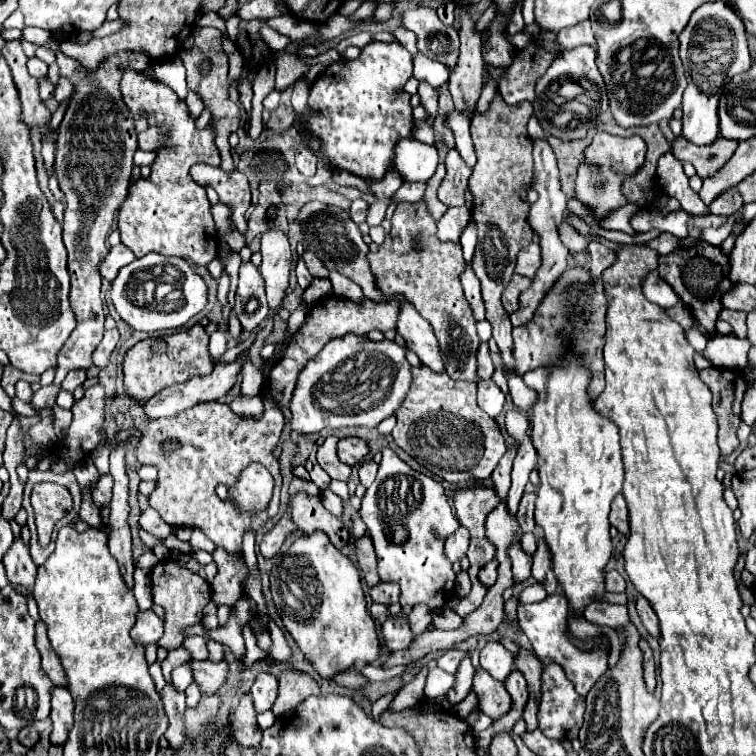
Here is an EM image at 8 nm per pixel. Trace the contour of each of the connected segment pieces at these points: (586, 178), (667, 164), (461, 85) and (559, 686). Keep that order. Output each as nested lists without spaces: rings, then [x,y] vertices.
[[[598,133],[592,141],[592,145],[586,149],[586,163],[580,165],[578,177],[576,177],[576,199],[590,205],[596,215],[594,219],[606,217],[610,211],[614,211],[620,205],[626,205],[622,197],[622,181],[626,175],[634,175],[636,169],[644,163],[646,145],[644,139],[638,135],[632,137],[614,137],[608,133]]]
[[[666,153],[664,157],[660,157],[658,161],[658,171],[656,171],[656,179],[660,189],[670,195],[676,197],[682,203],[682,209],[686,213],[692,213],[696,217],[704,217],[708,215],[708,205],[702,203],[702,199],[698,197],[698,193],[694,193],[688,185],[688,177],[682,169],[682,163],[672,155]]]
[[[468,13],[458,17],[460,29],[460,57],[456,69],[450,75],[448,87],[454,99],[454,105],[460,113],[474,115],[476,103],[482,91],[482,77],[484,77],[484,59],[482,59],[482,43],[480,35],[474,31],[474,21]]]
[[[546,665],[542,673],[542,701],[538,709],[538,723],[544,735],[558,741],[574,741],[584,721],[584,697],[576,693],[572,681],[566,677],[560,665]]]

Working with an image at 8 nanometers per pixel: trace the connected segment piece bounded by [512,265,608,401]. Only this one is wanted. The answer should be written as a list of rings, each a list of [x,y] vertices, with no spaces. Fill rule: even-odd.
[[[572,265],[568,267],[552,285],[552,289],[540,301],[534,317],[522,325],[514,327],[514,357],[516,357],[516,375],[524,375],[536,367],[548,365],[566,365],[570,357],[576,357],[584,367],[592,371],[592,381],[588,387],[588,397],[594,401],[604,389],[604,333],[606,333],[606,309],[608,299],[604,293],[602,281],[592,279],[590,271]]]

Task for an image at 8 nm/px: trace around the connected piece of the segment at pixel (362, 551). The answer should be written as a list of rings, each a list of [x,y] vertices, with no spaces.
[[[368,533],[360,539],[356,539],[356,557],[358,557],[358,567],[360,567],[362,577],[368,583],[368,587],[376,585],[380,581],[380,577],[376,573],[376,555],[374,555],[374,545],[372,545],[372,539]]]

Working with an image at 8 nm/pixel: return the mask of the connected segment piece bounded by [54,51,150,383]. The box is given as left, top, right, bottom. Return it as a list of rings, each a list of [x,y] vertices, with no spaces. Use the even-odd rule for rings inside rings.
[[[62,51],[56,53],[56,61],[60,65],[60,75],[68,77],[76,85],[76,93],[68,103],[66,115],[58,127],[56,135],[56,163],[54,163],[54,173],[58,177],[60,189],[66,195],[66,211],[64,211],[64,245],[68,249],[68,271],[72,277],[72,287],[70,287],[70,307],[76,317],[76,329],[64,343],[64,347],[58,353],[58,367],[56,367],[56,383],[60,383],[68,371],[80,369],[80,367],[92,367],[92,353],[102,341],[104,335],[104,311],[102,311],[102,293],[100,293],[100,273],[98,267],[108,255],[106,249],[106,235],[110,233],[110,227],[114,223],[114,213],[122,205],[122,201],[128,195],[130,187],[130,177],[132,177],[132,157],[134,151],[138,149],[138,135],[134,129],[134,119],[128,113],[124,101],[120,99],[120,79],[124,71],[128,69],[140,69],[144,71],[150,61],[144,57],[144,53],[116,53],[116,57],[108,57],[104,65],[100,65],[94,73],[86,73],[86,69],[66,57]]]

